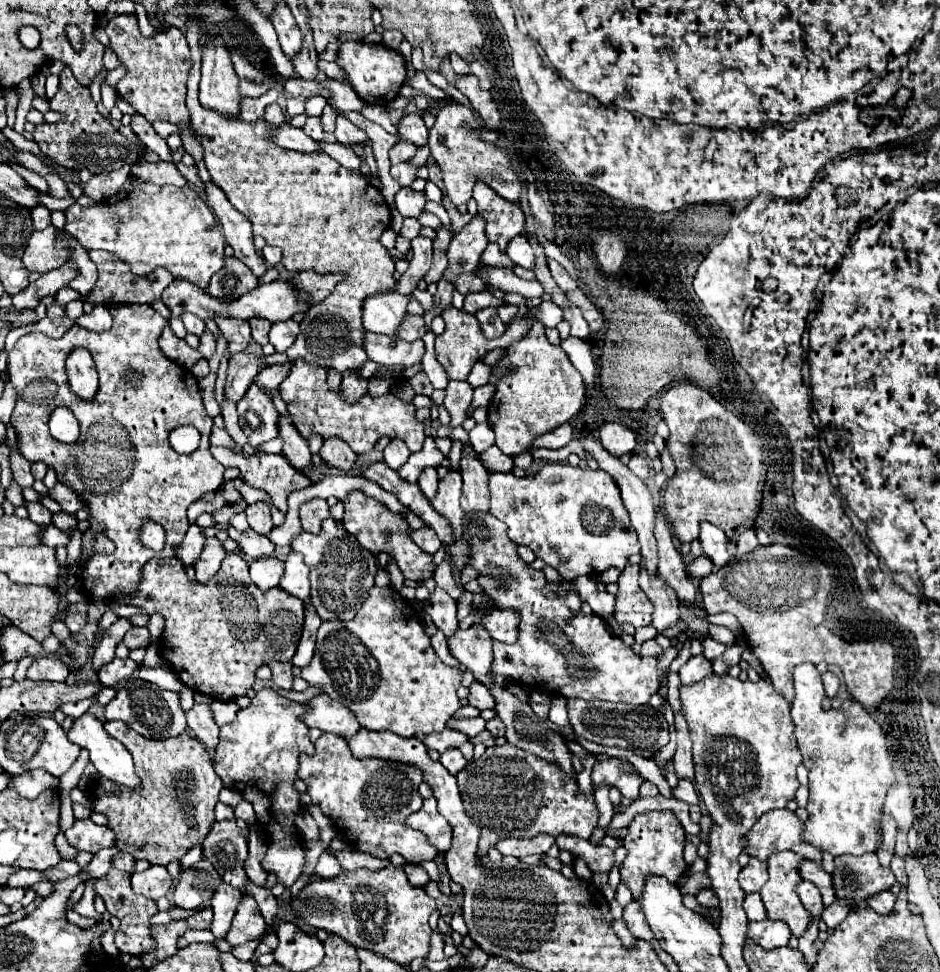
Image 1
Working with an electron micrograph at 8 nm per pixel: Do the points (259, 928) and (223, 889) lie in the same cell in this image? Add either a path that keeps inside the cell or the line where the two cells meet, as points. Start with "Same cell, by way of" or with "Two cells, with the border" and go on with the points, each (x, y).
Two cells, with the border (225, 938), (227, 932), (231, 930), (233, 918), (236, 914), (238, 903), (242, 900), (242, 894)

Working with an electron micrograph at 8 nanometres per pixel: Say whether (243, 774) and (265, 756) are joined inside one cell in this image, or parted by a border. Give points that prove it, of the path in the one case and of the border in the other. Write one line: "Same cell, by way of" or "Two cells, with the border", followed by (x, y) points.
Same cell, by way of (250, 757)

